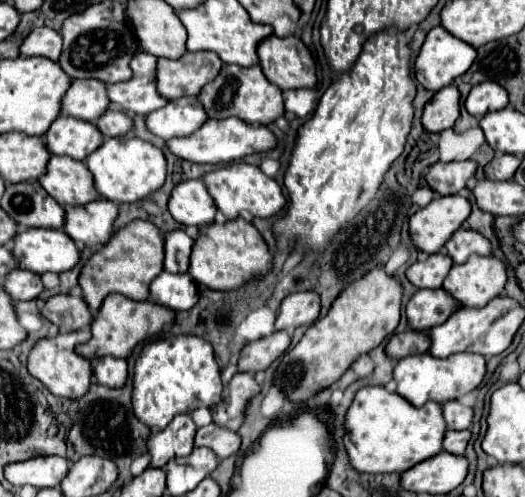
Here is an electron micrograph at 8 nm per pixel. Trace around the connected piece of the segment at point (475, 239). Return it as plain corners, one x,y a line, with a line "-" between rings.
456,230
444,248
446,254
454,260
454,264
464,264
472,254
478,256
490,254
490,242
474,230

